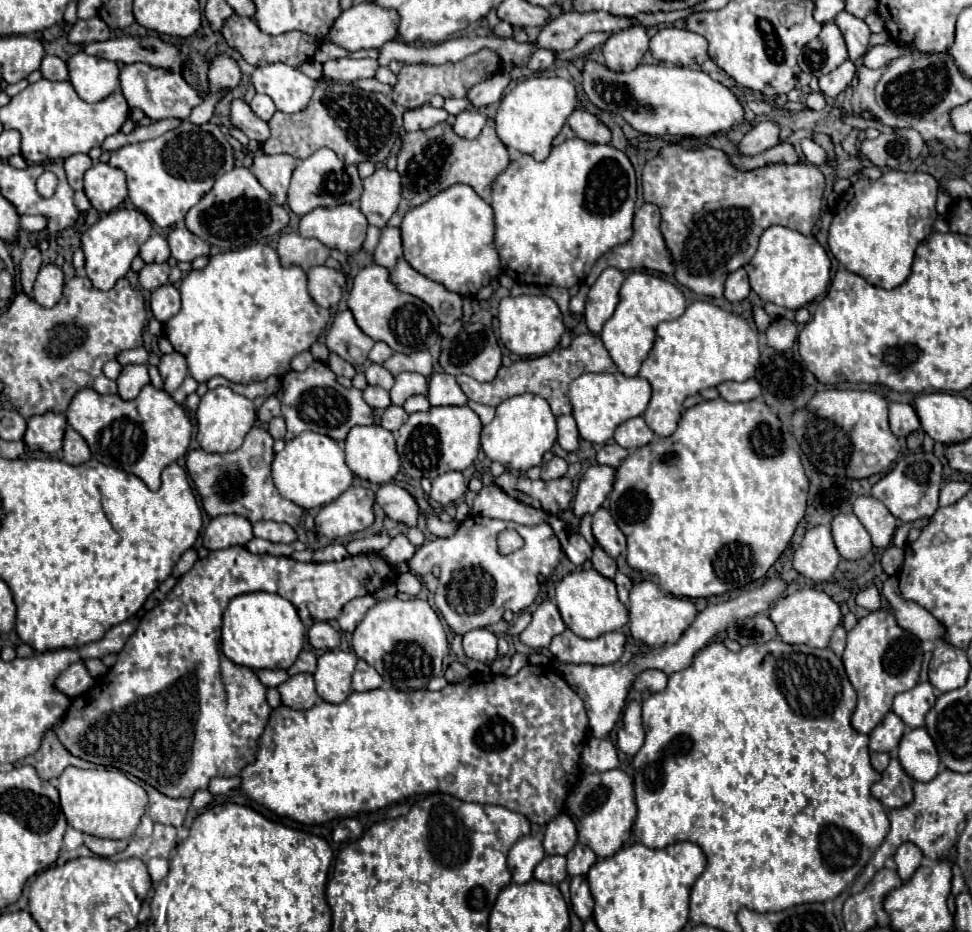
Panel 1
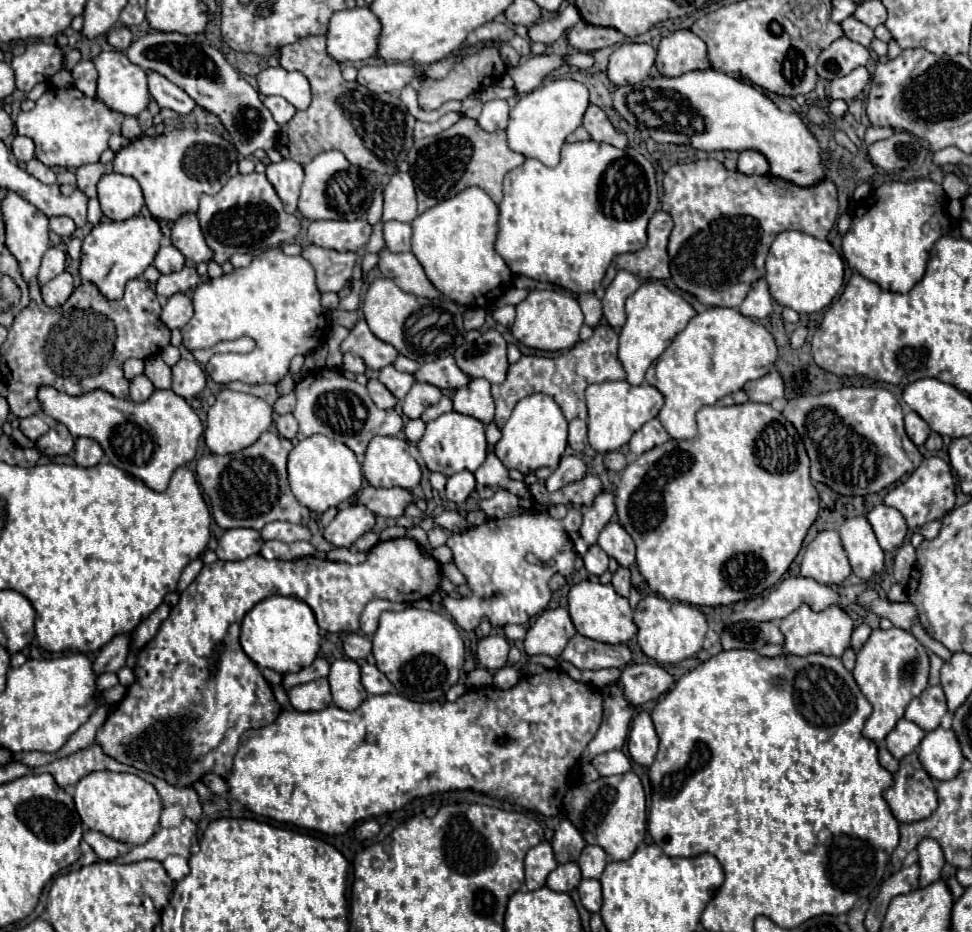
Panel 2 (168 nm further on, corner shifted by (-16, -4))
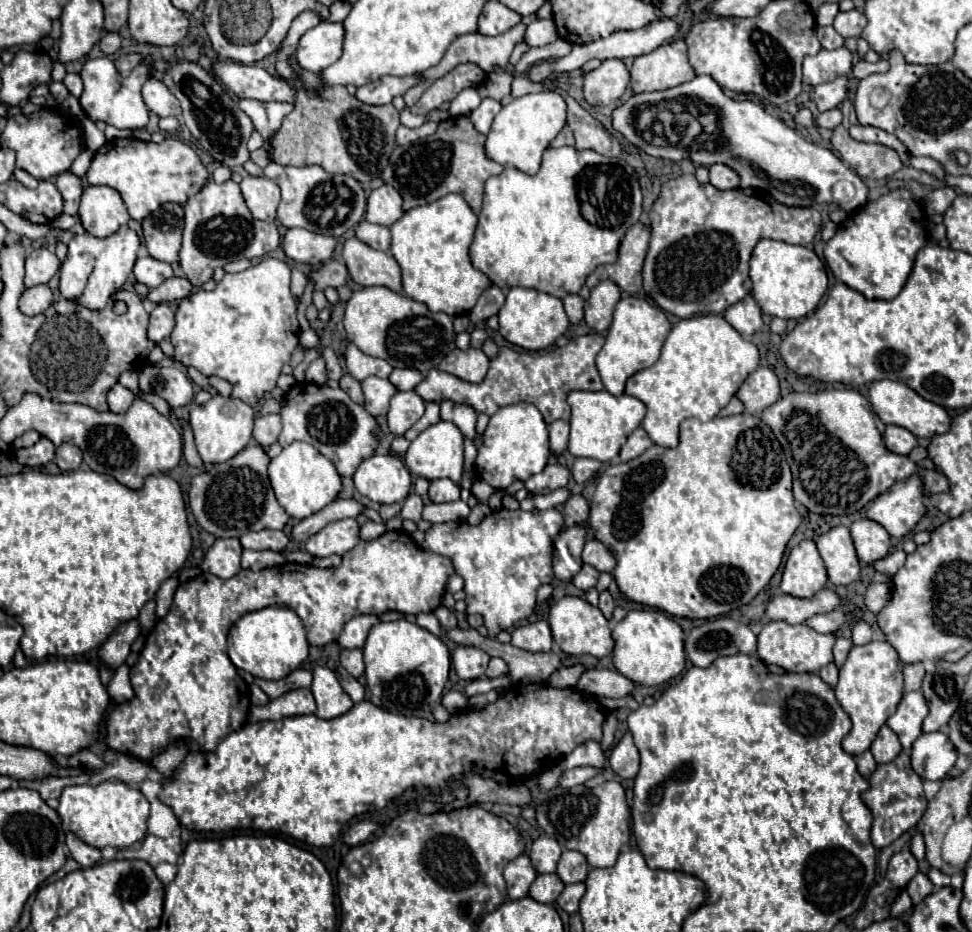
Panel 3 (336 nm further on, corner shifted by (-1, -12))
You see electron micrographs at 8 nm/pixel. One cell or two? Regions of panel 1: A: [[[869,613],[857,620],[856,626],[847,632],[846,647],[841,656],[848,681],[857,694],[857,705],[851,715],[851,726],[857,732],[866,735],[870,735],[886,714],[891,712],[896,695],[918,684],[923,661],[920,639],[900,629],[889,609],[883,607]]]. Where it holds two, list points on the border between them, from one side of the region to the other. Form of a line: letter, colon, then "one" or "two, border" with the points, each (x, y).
A: one

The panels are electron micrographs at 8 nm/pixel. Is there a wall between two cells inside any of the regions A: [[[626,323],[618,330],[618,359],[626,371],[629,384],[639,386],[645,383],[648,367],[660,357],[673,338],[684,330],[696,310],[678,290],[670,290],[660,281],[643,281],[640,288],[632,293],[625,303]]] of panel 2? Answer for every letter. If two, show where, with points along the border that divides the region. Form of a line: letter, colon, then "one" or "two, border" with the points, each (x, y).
A: one

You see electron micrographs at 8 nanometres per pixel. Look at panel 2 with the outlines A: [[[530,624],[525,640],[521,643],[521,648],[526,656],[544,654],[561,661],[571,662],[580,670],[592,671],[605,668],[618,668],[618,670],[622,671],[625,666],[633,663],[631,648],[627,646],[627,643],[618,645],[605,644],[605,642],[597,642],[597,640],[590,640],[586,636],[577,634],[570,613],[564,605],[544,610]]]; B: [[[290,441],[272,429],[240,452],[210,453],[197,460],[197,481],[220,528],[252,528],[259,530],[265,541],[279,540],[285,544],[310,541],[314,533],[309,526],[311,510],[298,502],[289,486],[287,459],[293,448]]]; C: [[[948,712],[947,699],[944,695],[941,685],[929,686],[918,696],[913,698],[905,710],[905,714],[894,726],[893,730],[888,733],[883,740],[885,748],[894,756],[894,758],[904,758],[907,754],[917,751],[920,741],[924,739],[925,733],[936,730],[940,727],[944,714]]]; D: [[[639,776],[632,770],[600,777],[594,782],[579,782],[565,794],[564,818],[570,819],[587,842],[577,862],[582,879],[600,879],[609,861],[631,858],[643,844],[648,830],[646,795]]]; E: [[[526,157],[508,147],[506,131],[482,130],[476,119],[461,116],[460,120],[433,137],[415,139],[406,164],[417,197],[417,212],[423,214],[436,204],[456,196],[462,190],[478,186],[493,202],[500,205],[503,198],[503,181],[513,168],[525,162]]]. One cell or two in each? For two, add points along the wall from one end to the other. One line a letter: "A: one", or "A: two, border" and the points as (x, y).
A: two, border (576, 634), (563, 647), (560, 659)
B: two, border (308, 526), (285, 520), (275, 520), (270, 521), (261, 531)
C: two, border (902, 717), (913, 721), (925, 732)
D: two, border (587, 845), (599, 845), (605, 851), (609, 860)
E: one

